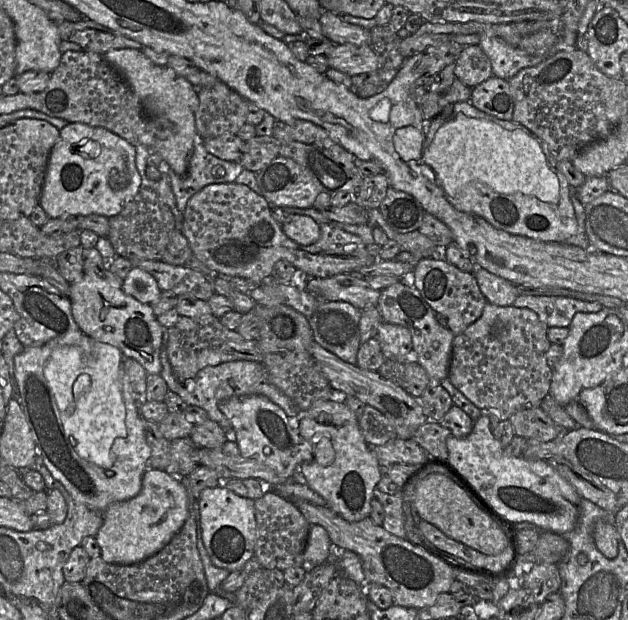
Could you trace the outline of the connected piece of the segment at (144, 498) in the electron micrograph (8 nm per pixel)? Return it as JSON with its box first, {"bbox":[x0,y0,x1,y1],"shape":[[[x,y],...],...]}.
{"bbox":[95,468,190,565],"shape":[[[148,468],[143,475],[141,491],[135,497],[133,497],[129,500],[126,500],[126,501],[114,503],[114,504],[110,505],[103,512],[103,524],[100,527],[98,533],[96,534],[95,539],[101,549],[100,557],[106,563],[120,564],[120,565],[130,565],[130,564],[139,563],[139,562],[155,555],[159,551],[161,551],[170,542],[170,540],[183,527],[184,523],[190,516],[190,500],[189,500],[188,492],[187,492],[185,486],[181,482],[182,478],[183,477],[179,477],[179,478],[173,477],[173,475],[167,473],[163,469]]]}

